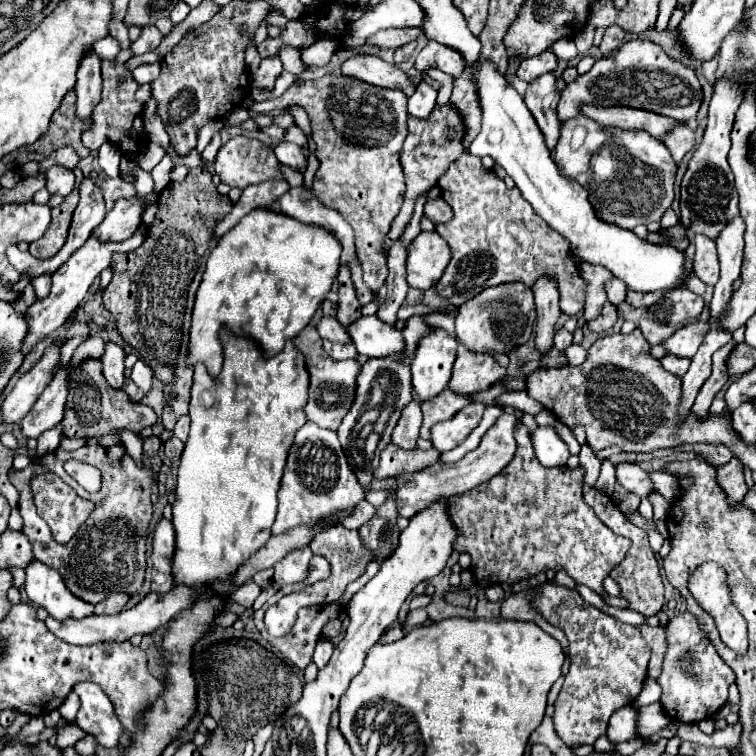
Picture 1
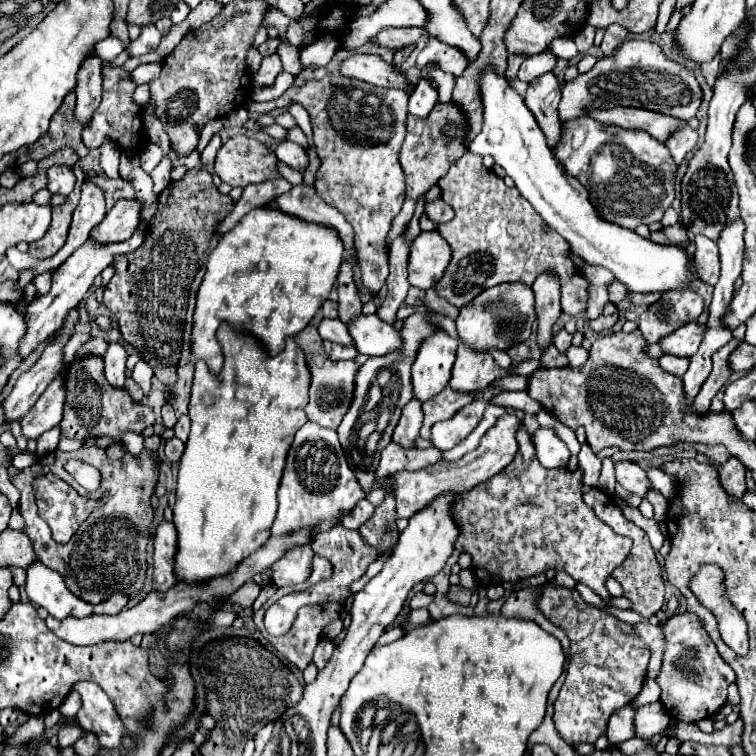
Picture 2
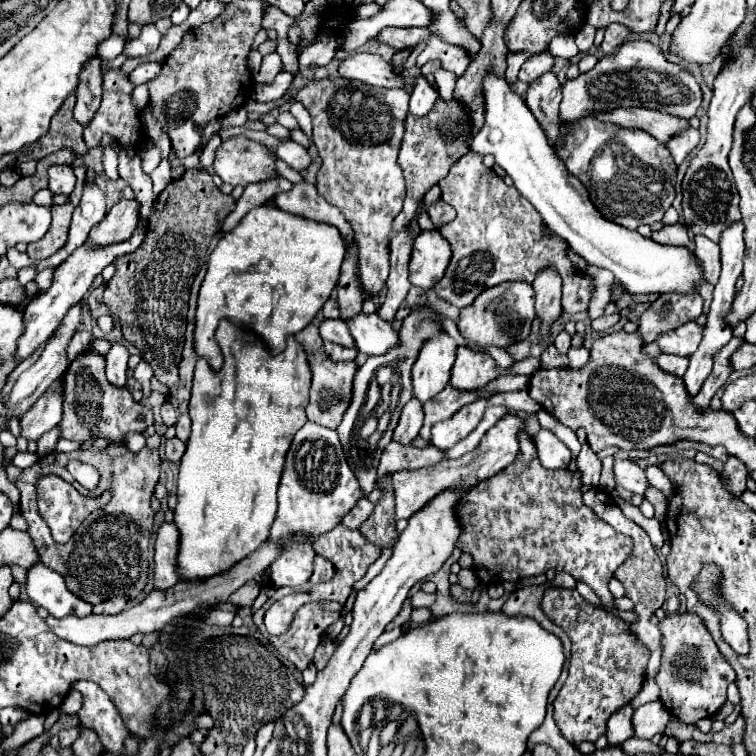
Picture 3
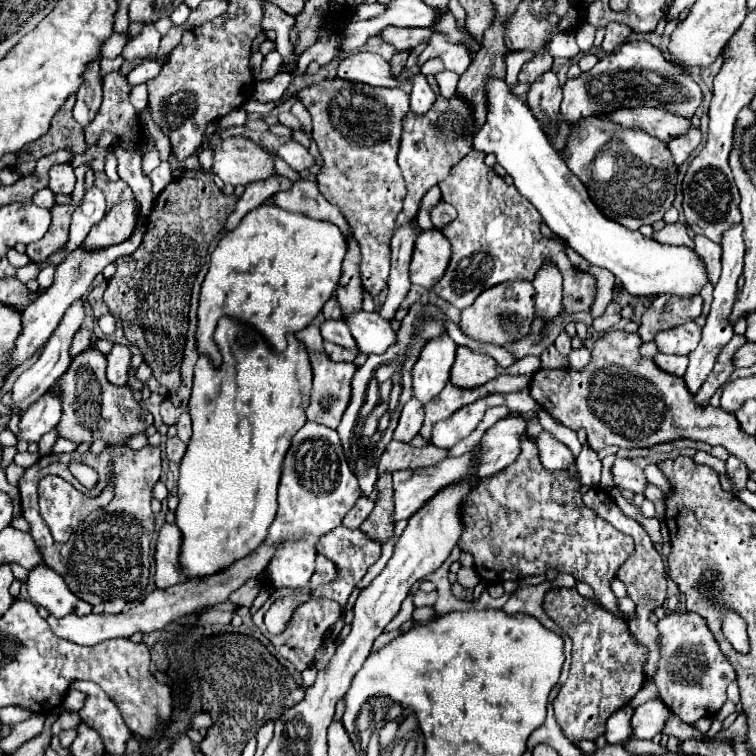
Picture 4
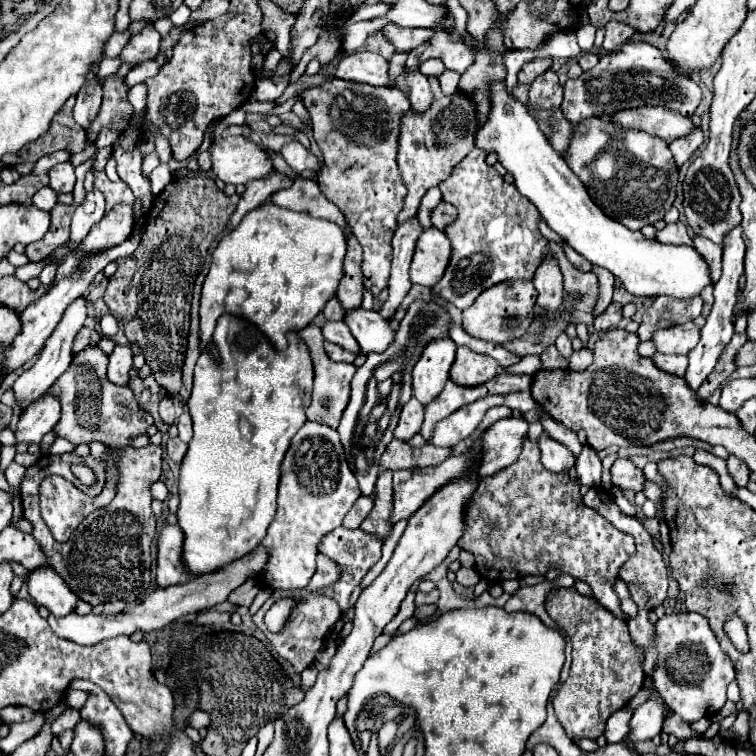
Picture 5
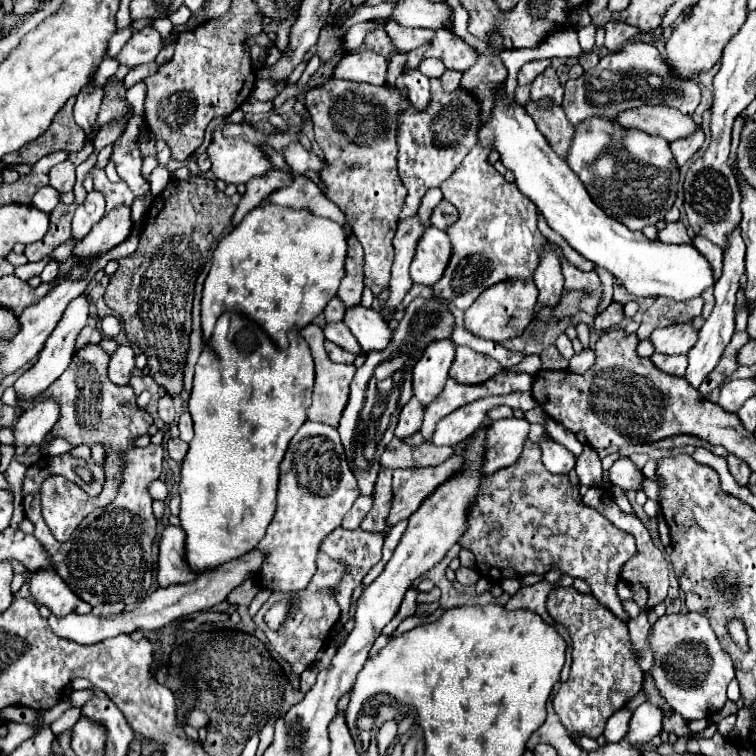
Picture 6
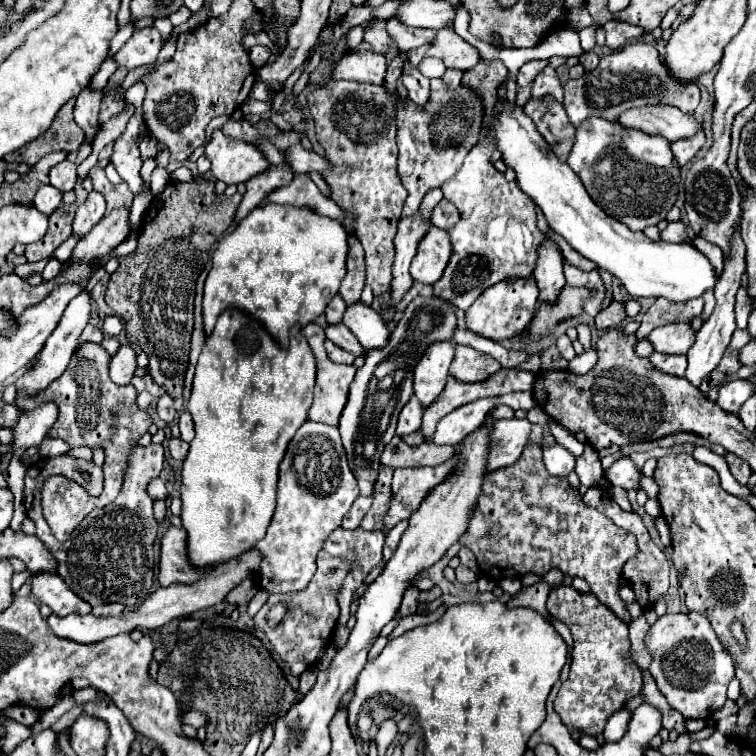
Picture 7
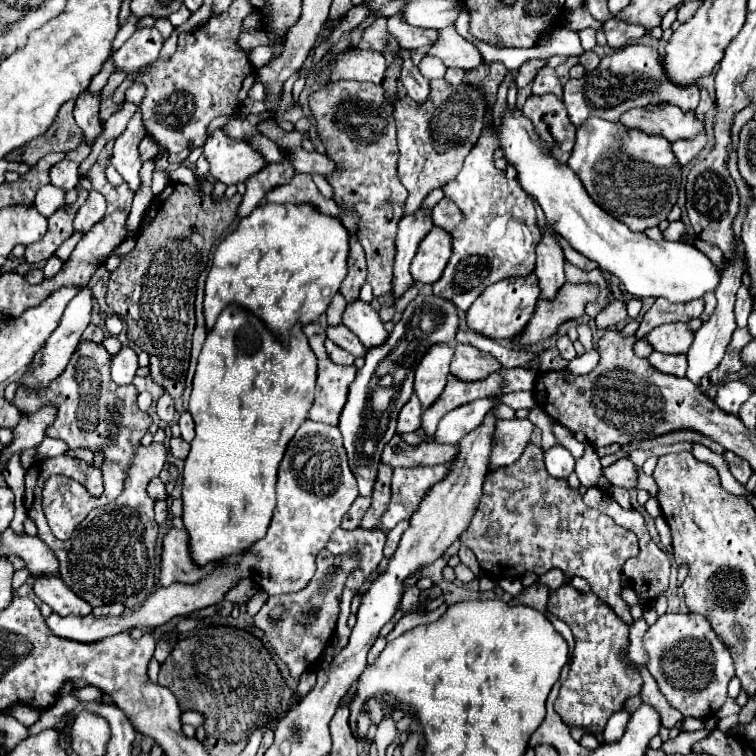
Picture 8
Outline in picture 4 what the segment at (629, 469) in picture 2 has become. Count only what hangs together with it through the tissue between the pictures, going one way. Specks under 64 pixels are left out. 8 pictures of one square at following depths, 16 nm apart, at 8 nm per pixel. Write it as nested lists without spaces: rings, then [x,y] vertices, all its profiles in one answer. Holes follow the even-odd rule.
[[[616,460],[612,474],[614,474],[616,486],[620,488],[632,490],[634,494],[642,494],[646,490],[648,480],[644,476],[644,470],[638,468],[632,460]]]

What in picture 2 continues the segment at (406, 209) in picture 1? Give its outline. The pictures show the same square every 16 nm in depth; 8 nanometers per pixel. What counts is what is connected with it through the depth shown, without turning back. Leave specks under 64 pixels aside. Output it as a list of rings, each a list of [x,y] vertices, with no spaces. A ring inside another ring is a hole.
[[[452,102],[436,104],[426,120],[420,120],[410,114],[406,124],[408,124],[408,134],[406,134],[406,140],[404,140],[404,146],[400,152],[400,164],[402,164],[402,170],[406,176],[406,198],[404,198],[400,214],[394,218],[392,232],[388,234],[388,246],[390,246],[390,240],[394,240],[400,232],[404,232],[406,224],[410,222],[410,218],[414,214],[416,200],[422,194],[426,194],[434,184],[438,184],[438,180],[448,172],[450,164],[466,152],[466,146],[464,146],[464,138],[468,132],[466,118],[458,110],[458,106]]]

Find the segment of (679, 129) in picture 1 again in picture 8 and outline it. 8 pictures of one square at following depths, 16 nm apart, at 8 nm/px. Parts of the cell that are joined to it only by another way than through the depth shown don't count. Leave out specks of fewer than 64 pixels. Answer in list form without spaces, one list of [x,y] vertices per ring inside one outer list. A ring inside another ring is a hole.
[[[694,136],[692,140],[678,140],[672,144],[672,152],[678,160],[680,166],[688,164],[690,160],[694,160],[698,156],[698,152],[704,148],[706,144],[706,136]]]

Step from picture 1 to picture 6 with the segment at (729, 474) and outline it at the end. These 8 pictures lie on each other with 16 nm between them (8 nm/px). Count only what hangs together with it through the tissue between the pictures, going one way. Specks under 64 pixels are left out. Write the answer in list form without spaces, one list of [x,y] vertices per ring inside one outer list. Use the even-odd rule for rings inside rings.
[[[730,454],[730,456],[726,458],[726,462],[728,462],[728,470],[730,470],[730,474],[734,476],[734,480],[736,480],[740,486],[746,486],[746,484],[748,484],[748,478],[750,478],[750,468],[748,468],[740,458],[736,458],[734,454]]]

